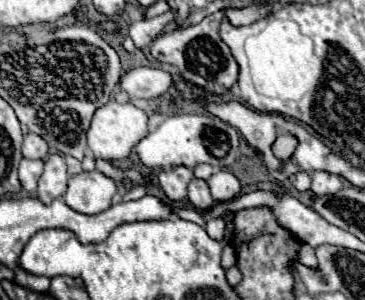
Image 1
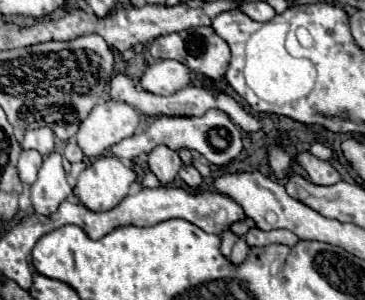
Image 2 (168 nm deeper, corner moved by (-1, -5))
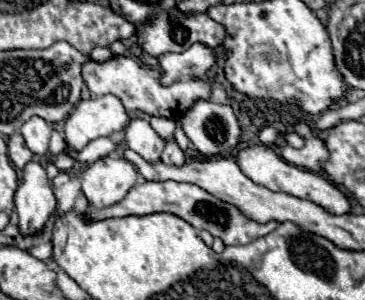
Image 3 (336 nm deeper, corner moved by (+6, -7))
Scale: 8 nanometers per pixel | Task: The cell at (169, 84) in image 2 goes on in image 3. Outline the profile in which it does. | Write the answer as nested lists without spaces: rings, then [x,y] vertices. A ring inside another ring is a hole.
[[[194,43],[182,53],[166,53],[160,57],[160,67],[164,71],[164,83],[174,83],[176,79],[202,77],[214,63],[216,53],[212,47]]]

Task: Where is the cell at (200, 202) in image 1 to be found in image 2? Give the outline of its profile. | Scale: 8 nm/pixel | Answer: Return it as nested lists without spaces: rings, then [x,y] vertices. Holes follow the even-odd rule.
[[[183,167],[183,169],[179,171],[179,177],[181,177],[181,181],[183,181],[189,189],[195,189],[195,191],[199,191],[199,187],[201,187],[201,183],[203,183],[203,177],[199,175],[199,171],[197,171],[195,167]]]

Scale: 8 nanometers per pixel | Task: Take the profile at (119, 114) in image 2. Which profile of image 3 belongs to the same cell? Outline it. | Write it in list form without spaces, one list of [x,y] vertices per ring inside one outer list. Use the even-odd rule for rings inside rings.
[[[114,95],[82,99],[64,121],[66,143],[72,149],[82,149],[86,143],[122,131],[128,125],[128,113],[122,101]]]

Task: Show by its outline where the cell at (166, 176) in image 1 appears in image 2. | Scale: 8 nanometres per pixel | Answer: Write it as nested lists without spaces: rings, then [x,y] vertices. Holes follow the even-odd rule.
[[[157,147],[153,149],[149,155],[149,169],[155,173],[155,177],[161,181],[163,187],[167,185],[173,185],[183,163],[179,159],[179,155],[167,147]]]

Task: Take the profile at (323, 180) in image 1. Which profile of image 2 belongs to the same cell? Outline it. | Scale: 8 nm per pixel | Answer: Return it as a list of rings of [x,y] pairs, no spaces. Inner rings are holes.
[[[311,153],[297,155],[297,161],[303,165],[303,169],[307,171],[309,179],[315,185],[335,185],[341,179],[337,169],[331,165],[331,161],[321,161],[321,159],[313,157]]]

